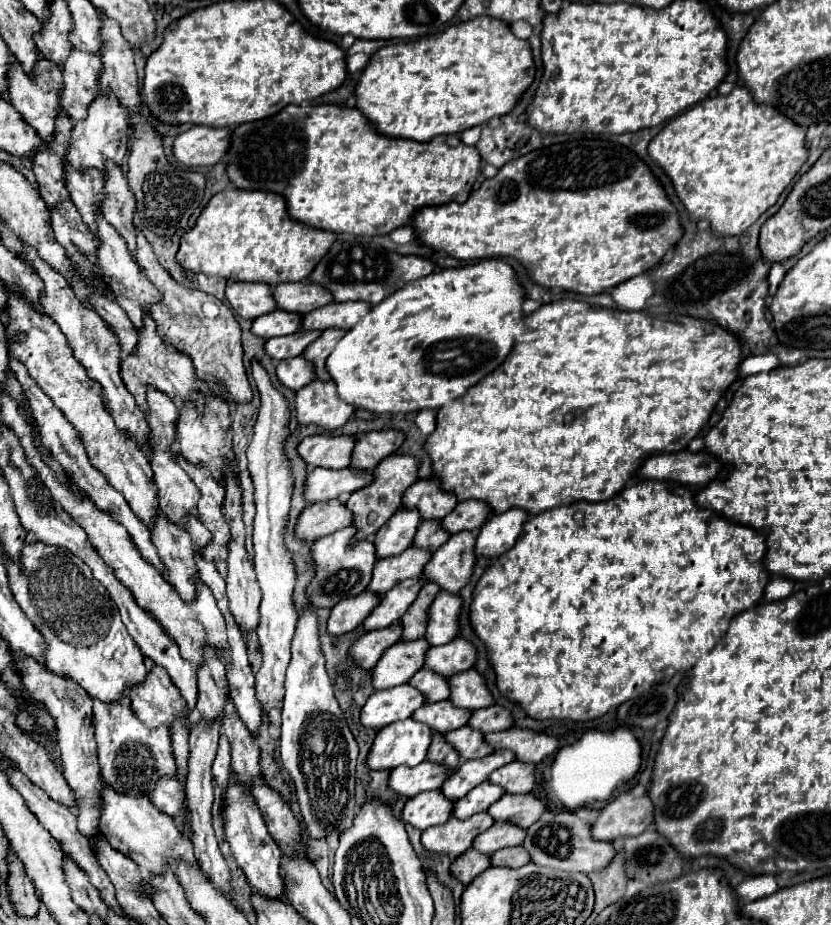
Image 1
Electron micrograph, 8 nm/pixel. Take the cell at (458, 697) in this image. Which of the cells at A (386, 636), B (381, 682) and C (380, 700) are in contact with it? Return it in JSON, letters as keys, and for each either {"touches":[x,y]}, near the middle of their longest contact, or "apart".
{"A":"apart","B":"apart","C":"apart"}

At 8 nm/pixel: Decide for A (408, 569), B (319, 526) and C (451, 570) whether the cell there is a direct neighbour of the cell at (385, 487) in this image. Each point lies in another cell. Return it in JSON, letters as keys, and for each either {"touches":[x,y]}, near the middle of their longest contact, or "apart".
{"A":"apart","B":{"touches":[349,510]},"C":"apart"}

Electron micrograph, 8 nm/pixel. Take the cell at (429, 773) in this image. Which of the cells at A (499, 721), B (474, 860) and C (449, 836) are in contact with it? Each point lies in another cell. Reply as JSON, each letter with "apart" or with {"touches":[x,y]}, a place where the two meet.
{"A":"apart","B":"apart","C":"apart"}

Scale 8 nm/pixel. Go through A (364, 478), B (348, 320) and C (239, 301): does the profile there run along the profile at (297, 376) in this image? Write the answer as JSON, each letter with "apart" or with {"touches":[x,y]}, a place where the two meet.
{"A":"apart","B":"apart","C":"apart"}

